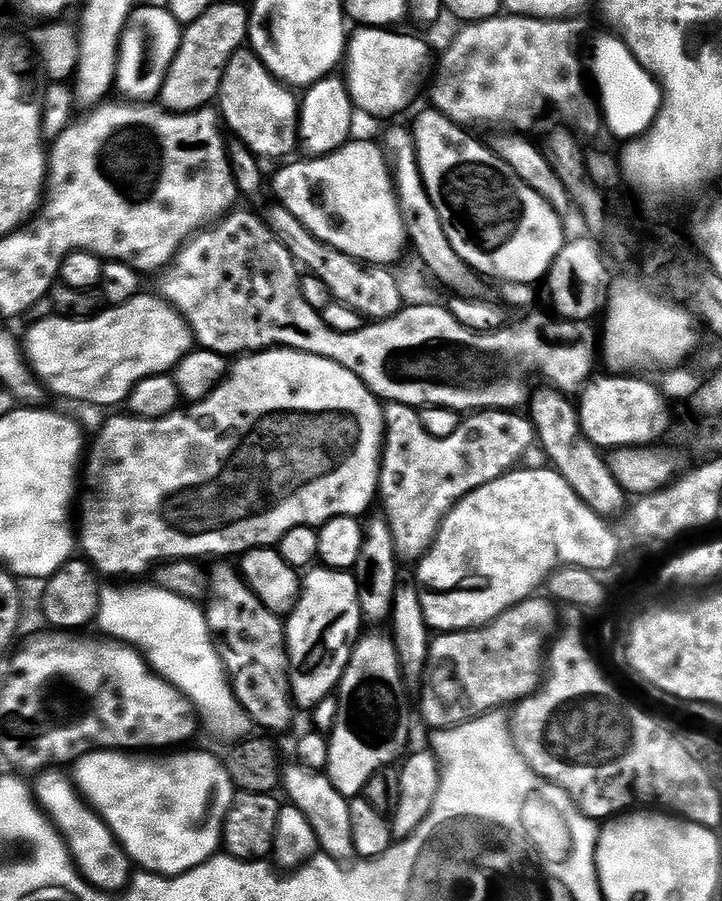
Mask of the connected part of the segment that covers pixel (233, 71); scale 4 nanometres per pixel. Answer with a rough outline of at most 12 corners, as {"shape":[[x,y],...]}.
{"shape":[[251,50],[222,74],[218,112],[257,158],[300,140],[297,93]]}

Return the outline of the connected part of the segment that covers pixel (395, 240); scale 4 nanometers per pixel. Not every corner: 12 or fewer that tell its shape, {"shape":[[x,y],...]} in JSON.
{"shape":[[380,150],[271,177],[279,207],[362,264],[408,240]]}

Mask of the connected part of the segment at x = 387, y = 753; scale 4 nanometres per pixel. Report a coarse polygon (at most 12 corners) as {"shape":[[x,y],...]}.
{"shape":[[392,637],[351,645],[326,775],[359,797],[408,744]]}

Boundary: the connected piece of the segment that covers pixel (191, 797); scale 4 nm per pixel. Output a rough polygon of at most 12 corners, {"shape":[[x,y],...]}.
{"shape":[[93,750],[74,783],[133,865],[221,851],[221,757]]}

